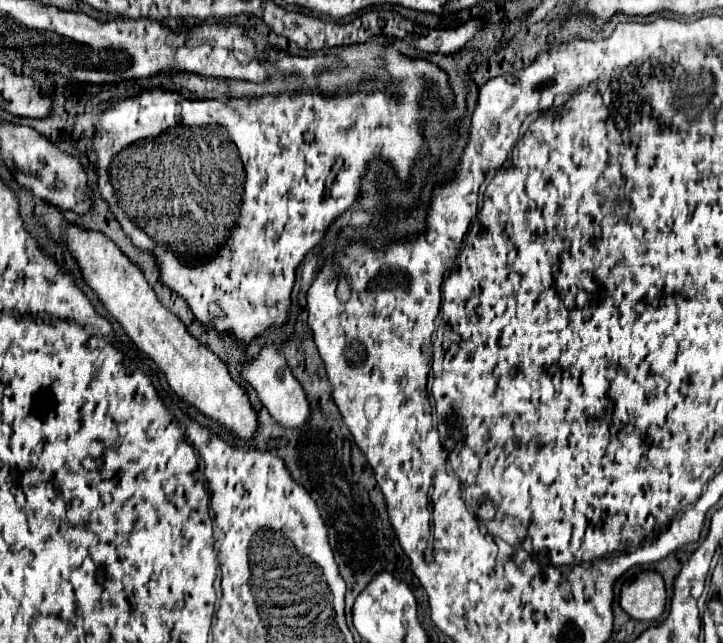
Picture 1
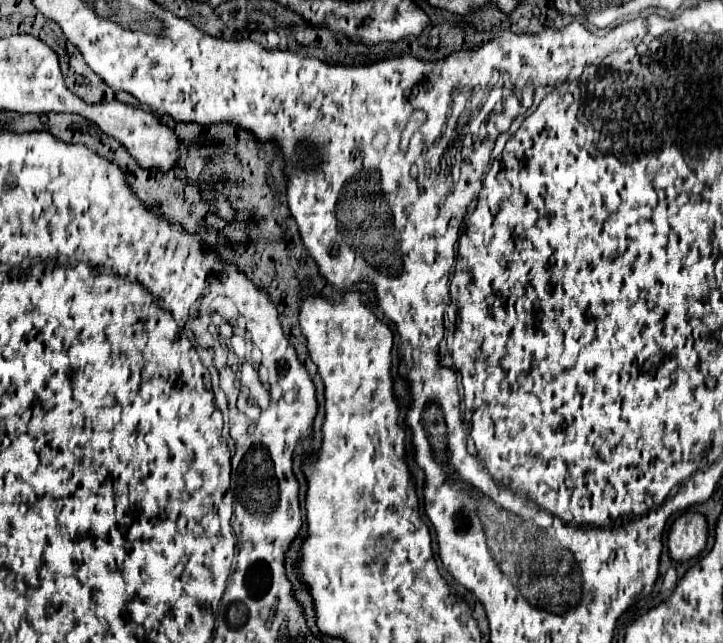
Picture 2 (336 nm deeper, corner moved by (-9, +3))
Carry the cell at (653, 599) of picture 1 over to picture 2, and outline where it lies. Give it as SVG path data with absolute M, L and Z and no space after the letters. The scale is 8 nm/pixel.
M686 512L674 520L668 534L668 554L676 564L696 558L706 546L706 520L700 514Z

